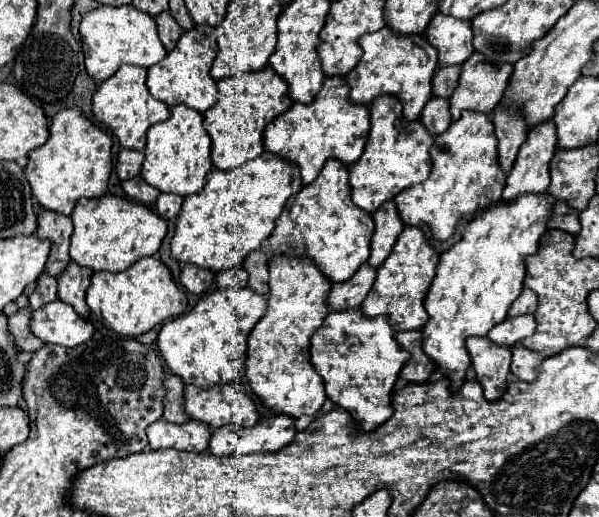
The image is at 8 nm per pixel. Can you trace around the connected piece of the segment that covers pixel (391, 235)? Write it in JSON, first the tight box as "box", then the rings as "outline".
{"box":[367,199,405,267],"outline":[[[393,199],[385,201],[385,205],[381,205],[381,209],[373,213],[373,219],[375,219],[375,233],[371,239],[371,255],[367,263],[373,267],[379,267],[391,253],[405,223],[401,221]]]}

